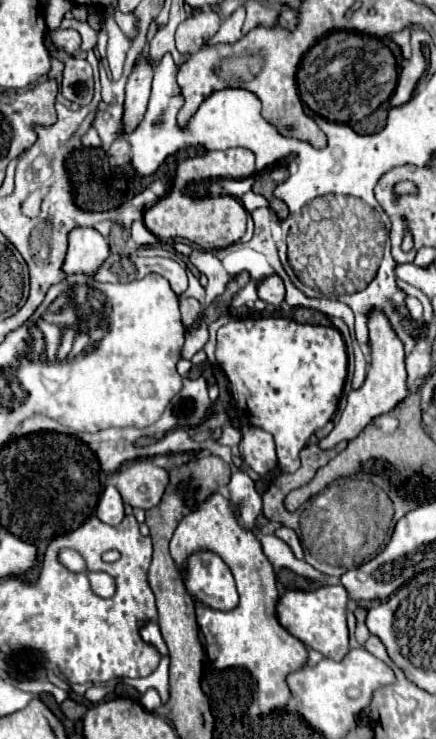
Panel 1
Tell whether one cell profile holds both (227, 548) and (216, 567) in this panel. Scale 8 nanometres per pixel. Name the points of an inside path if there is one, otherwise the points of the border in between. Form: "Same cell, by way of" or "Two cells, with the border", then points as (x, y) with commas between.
Two cells, with the border (193, 553), (198, 552), (198, 550), (212, 550), (213, 553), (218, 554), (233, 572), (237, 586)

